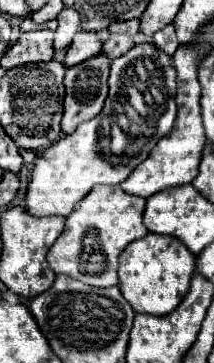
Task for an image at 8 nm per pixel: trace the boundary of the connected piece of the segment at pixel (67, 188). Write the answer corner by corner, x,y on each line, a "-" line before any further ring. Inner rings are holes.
153,44
133,46
123,58
111,62
109,76
109,96
99,118
83,122
69,136
63,136
59,142
51,144
35,160
31,182
27,186
25,210
37,218
41,216
69,216
73,206
85,198
97,184
121,184
137,164
141,164
151,148
173,128
177,106
175,106
175,68
169,64
169,56
157,50
-
135,70
145,70
149,84
165,86
165,104
161,114
149,110
149,116
143,118
143,124
133,124
121,106
125,84
131,84

